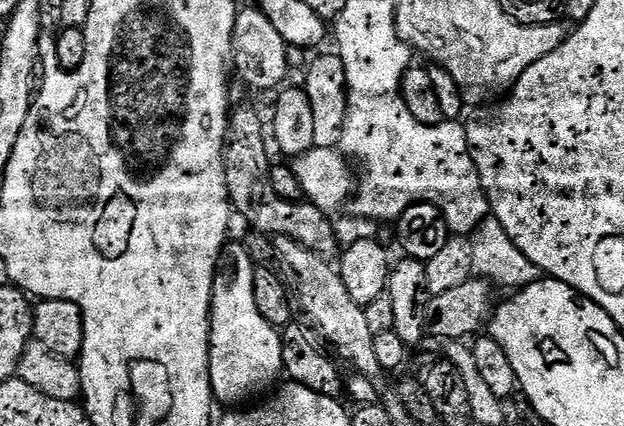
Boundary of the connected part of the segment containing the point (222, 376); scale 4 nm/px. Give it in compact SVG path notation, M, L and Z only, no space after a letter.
M231 244L223 249L216 278L212 282L208 365L213 397L219 403L221 400L228 404L224 406L240 406L256 398L251 396L258 395L263 388L271 389L281 379L279 376L284 372L284 363L281 333L270 322L266 322L266 318L262 318L258 302L254 302L257 265L252 264L251 254L242 245Z

